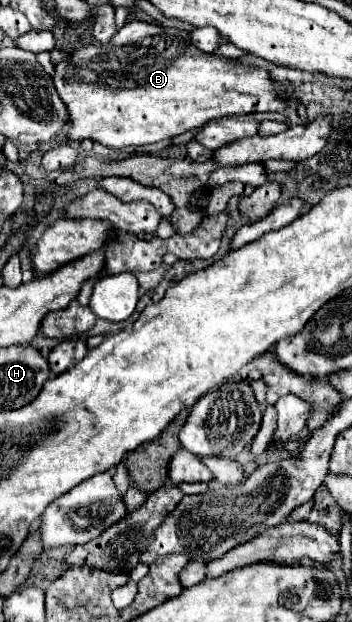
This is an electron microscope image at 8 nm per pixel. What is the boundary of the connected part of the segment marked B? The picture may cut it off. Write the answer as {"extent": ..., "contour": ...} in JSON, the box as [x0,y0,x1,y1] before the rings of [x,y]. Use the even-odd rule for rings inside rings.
{"extent":[52,20,286,148],"contour":[[[138,20],[124,24],[124,28],[118,30],[108,44],[82,48],[58,62],[52,80],[70,114],[70,130],[66,140],[88,138],[108,148],[152,144],[164,138],[180,136],[192,128],[202,128],[204,124],[224,116],[276,112],[286,106],[282,96],[272,90],[274,82],[270,82],[266,70],[246,68],[236,64],[236,60],[204,54],[190,42],[188,32]]]}

